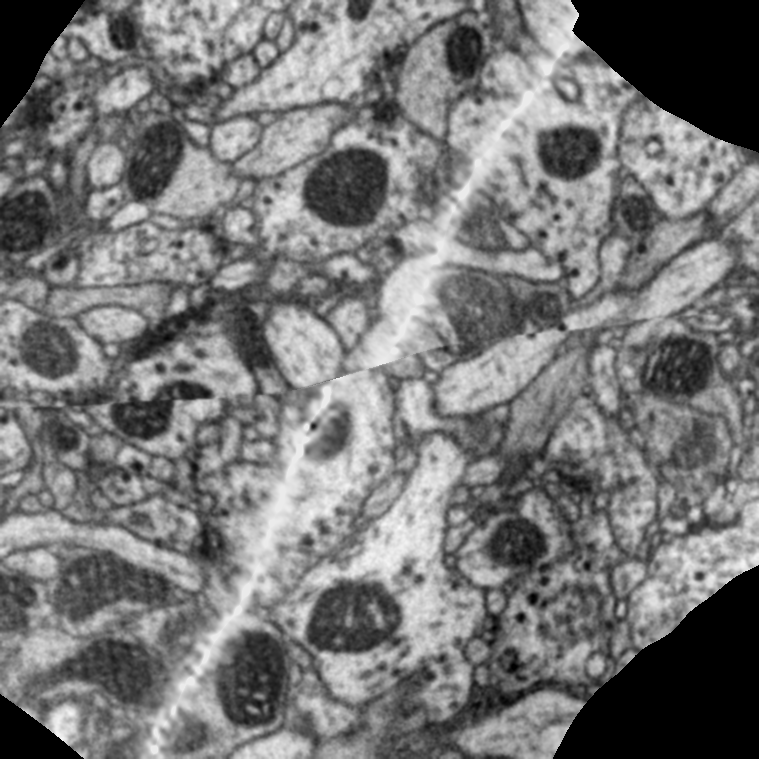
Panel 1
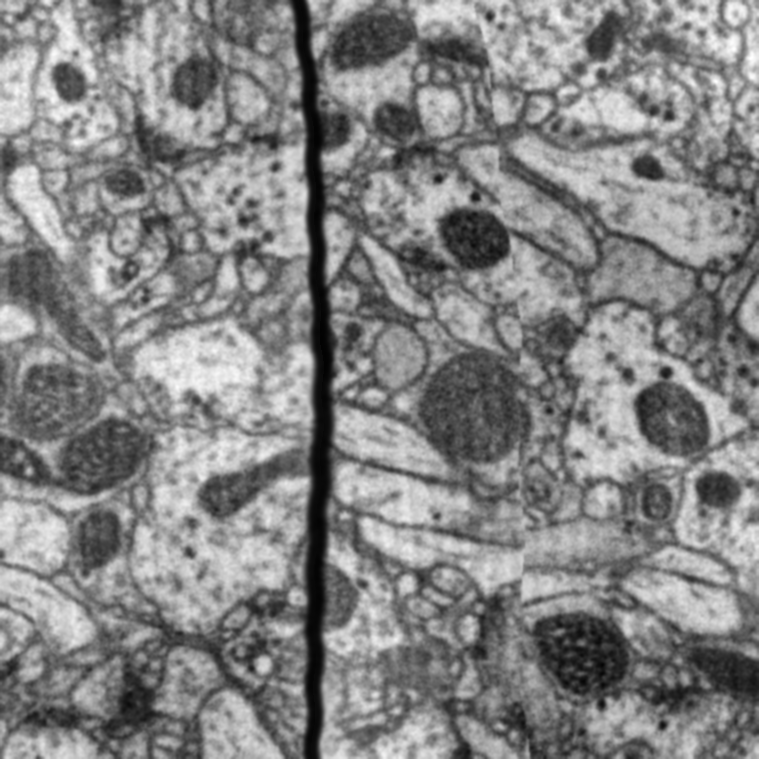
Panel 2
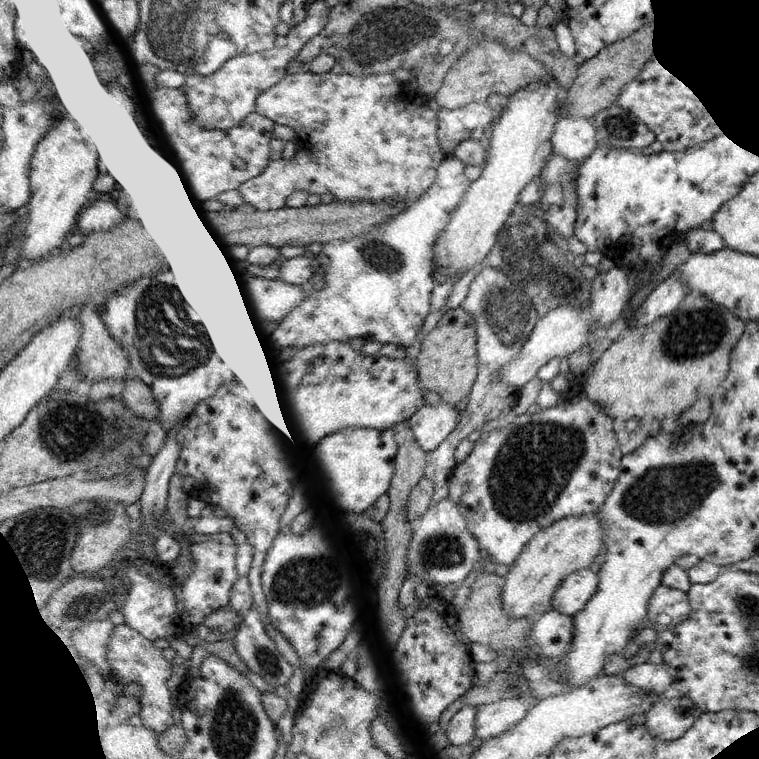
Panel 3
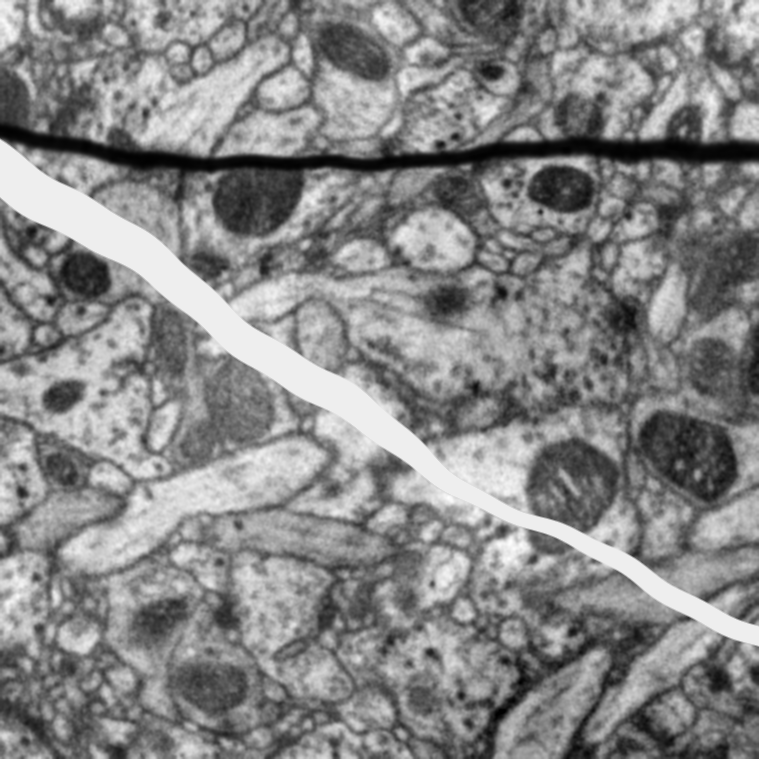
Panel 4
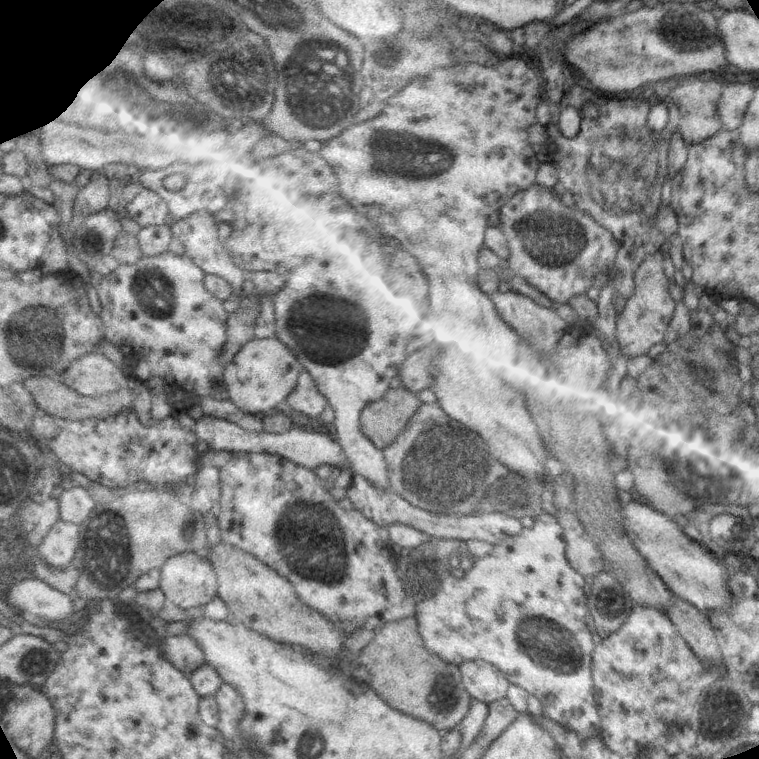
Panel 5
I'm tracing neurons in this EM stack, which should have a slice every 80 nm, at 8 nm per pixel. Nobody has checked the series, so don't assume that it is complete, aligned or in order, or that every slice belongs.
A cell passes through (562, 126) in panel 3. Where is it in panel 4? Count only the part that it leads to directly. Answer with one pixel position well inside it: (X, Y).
(104, 477)

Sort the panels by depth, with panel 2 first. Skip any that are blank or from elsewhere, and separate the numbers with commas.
2, 5, 1, 4, 3

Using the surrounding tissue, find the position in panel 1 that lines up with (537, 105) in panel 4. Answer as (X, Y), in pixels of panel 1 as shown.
(61, 310)

